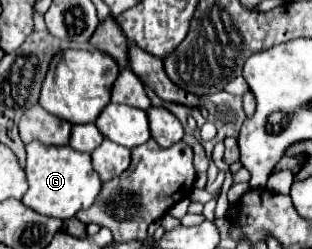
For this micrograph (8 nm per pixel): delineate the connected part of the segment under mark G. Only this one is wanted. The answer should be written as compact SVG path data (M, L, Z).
M31 141L27 145L25 173L29 181L29 191L21 201L33 211L57 219L71 219L79 209L91 207L101 189L101 179L91 165L91 155L79 153L69 145L51 147L39 141Z

